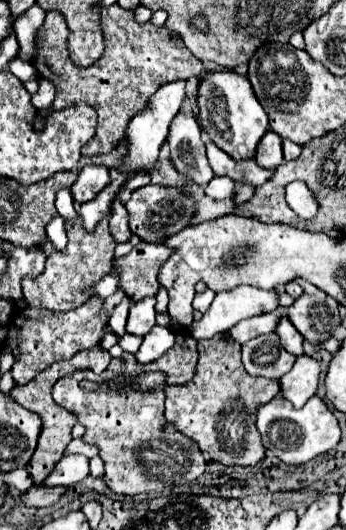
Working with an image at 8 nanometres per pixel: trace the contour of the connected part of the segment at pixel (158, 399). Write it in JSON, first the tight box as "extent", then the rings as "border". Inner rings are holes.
{"extent":[53,344,205,496],"border":[[[175,344],[173,348],[169,348],[169,352],[149,364],[139,364],[133,354],[123,352],[123,356],[113,358],[100,375],[91,370],[78,369],[53,386],[53,400],[73,412],[77,416],[77,422],[85,426],[85,434],[81,440],[99,448],[99,456],[105,462],[103,478],[113,492],[135,496],[143,492],[163,492],[173,486],[189,484],[205,472],[205,458],[197,444],[193,444],[193,440],[177,432],[173,424],[165,424],[165,396],[161,390],[89,392],[79,388],[80,381],[101,382],[111,380],[111,376],[119,372],[125,376],[137,376],[143,370],[161,370],[167,374],[167,384],[187,384],[195,376],[197,358],[199,354],[195,344]]]}

